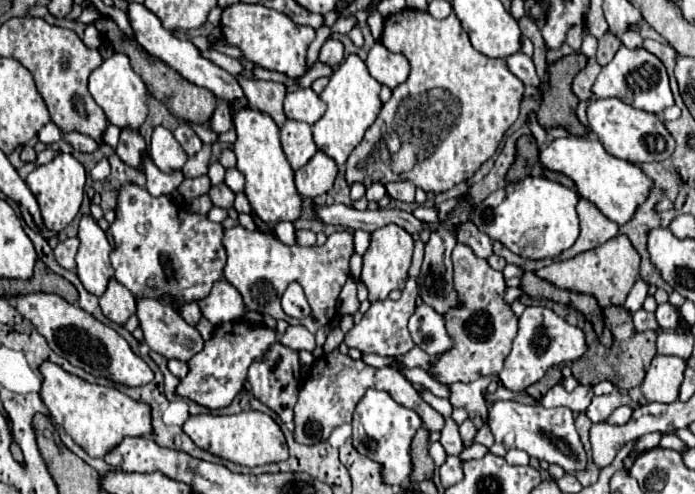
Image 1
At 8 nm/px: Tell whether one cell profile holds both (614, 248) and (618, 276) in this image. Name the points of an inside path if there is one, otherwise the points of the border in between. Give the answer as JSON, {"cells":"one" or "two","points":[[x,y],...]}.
{"cells":"one","points":[[615,262]]}

